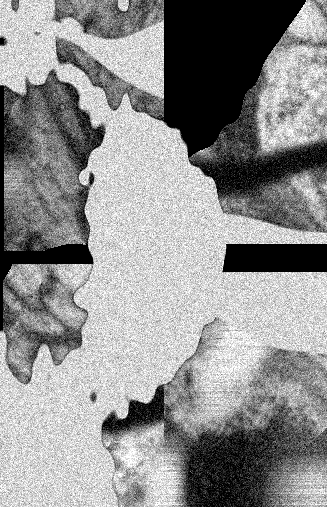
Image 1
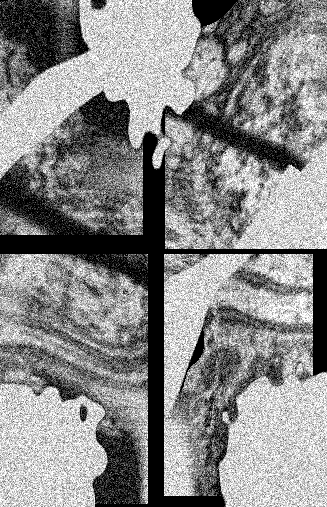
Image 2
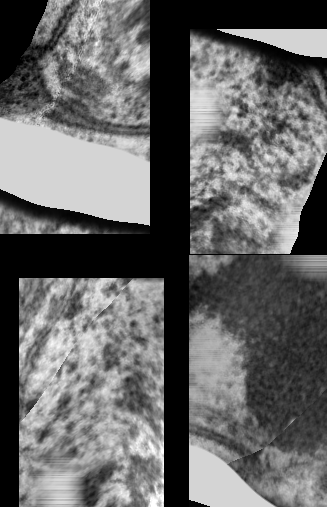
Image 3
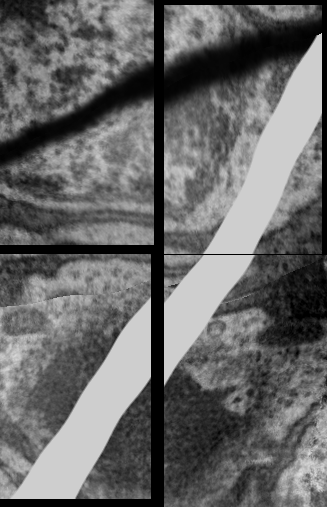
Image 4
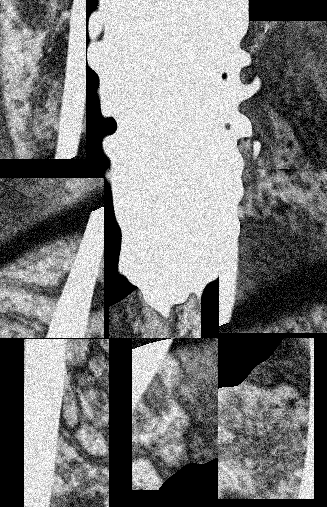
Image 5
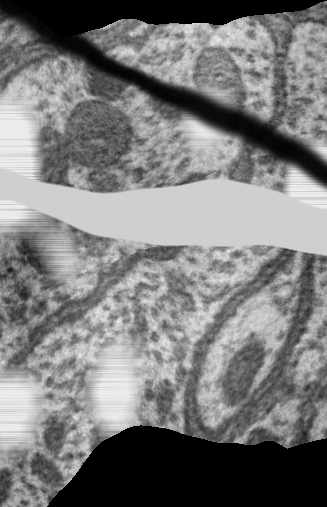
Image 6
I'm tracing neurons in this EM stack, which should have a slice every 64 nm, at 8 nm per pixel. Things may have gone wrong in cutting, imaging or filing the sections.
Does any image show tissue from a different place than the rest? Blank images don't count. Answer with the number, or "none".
6

